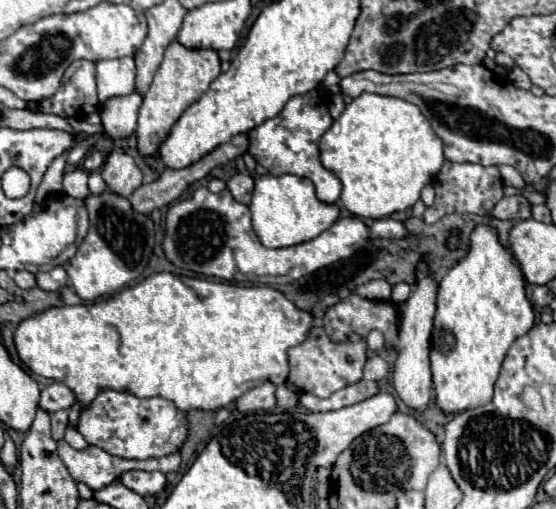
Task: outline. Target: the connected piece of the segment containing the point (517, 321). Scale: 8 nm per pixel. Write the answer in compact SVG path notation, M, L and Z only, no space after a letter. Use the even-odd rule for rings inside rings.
M478 224L470 234L468 254L446 272L438 286L430 350L436 404L446 414L488 404L508 348L534 326L534 320L518 262L500 244L494 226Z

